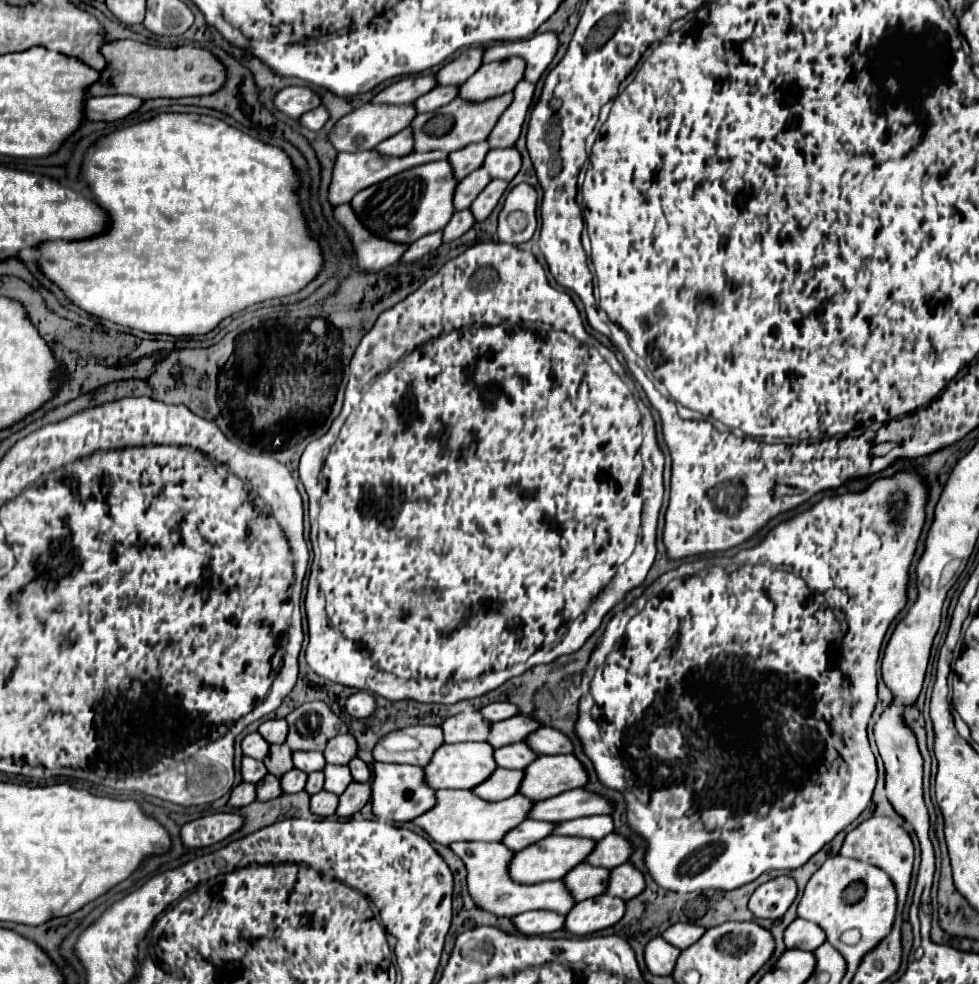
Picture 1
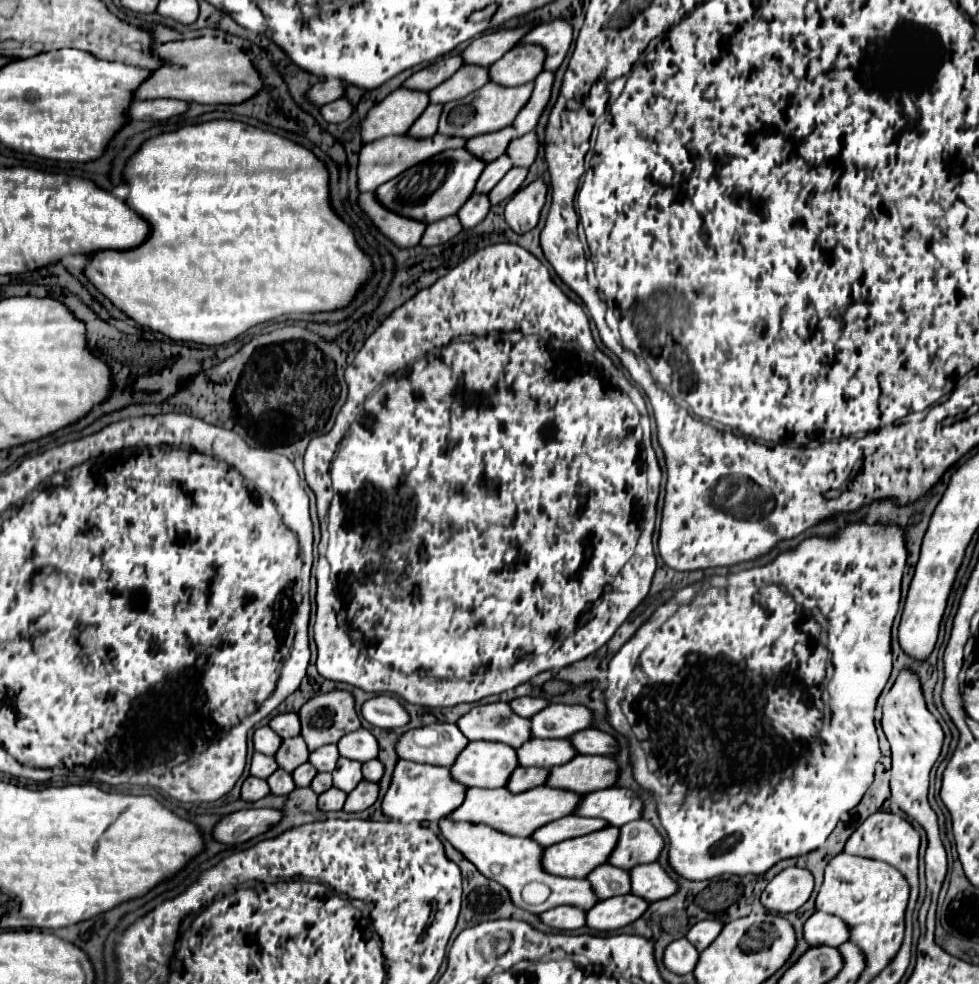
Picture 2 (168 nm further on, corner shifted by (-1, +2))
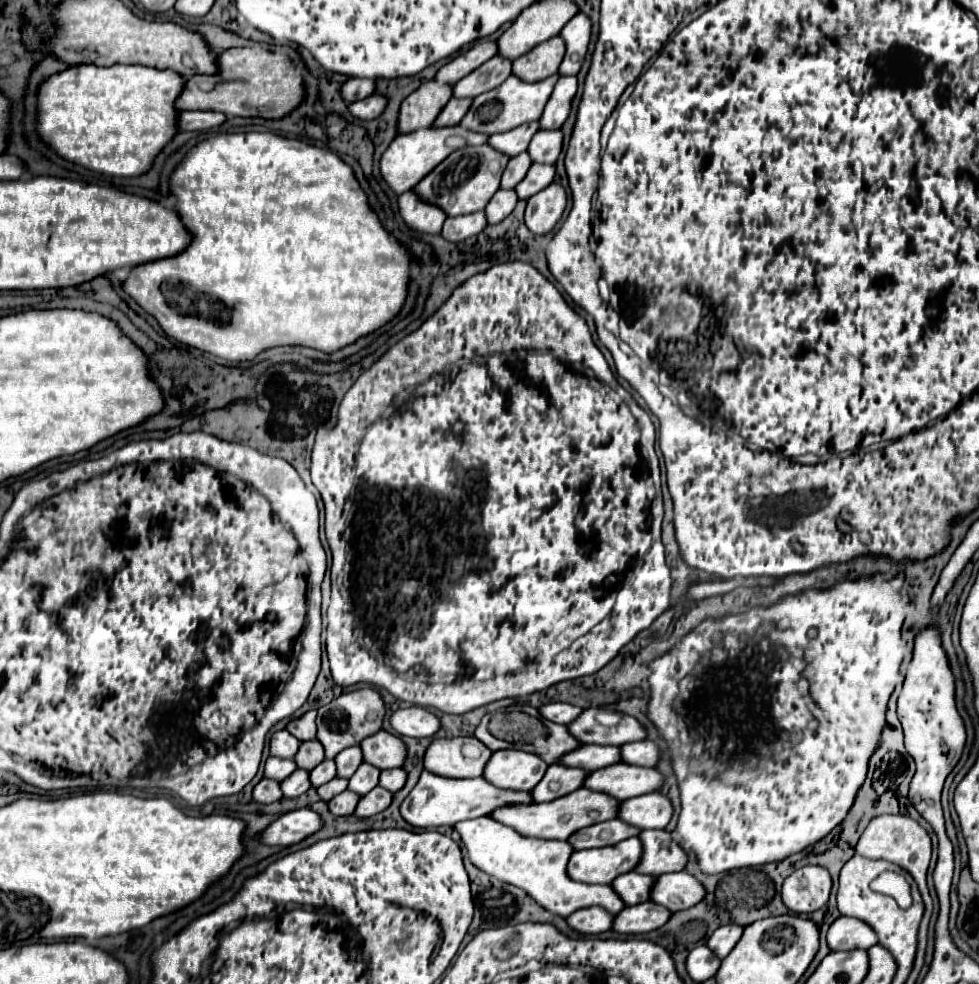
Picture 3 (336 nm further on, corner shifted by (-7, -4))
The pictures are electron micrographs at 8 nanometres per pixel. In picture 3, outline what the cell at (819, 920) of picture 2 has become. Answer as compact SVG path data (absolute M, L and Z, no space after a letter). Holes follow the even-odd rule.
M838 917L826 933L826 941L830 951L852 951L852 949L870 949L876 945L874 931L866 927L860 919Z

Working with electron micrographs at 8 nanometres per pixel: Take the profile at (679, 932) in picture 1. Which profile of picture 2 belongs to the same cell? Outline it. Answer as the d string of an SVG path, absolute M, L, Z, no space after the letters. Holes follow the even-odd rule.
M700 921L700 923L696 923L696 925L688 931L686 939L688 939L698 951L704 951L704 949L720 935L720 929L722 929L722 927L724 927L722 921Z

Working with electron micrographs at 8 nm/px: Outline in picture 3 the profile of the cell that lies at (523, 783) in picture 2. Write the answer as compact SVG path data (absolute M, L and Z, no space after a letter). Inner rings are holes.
M550 765L540 779L540 783L530 791L534 801L552 801L562 795L568 795L568 791L576 791L582 787L586 777L586 771L572 769L564 765Z

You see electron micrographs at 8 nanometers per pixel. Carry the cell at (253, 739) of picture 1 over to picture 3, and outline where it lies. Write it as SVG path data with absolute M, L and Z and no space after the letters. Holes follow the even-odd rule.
M286 729L284 731L276 731L270 739L270 755L280 757L280 759L292 759L298 751L300 741L296 737L292 737Z

